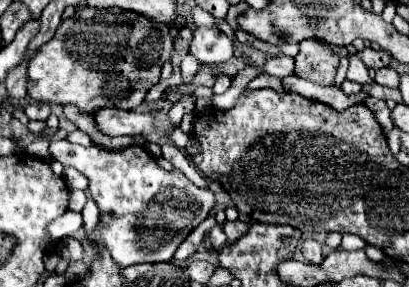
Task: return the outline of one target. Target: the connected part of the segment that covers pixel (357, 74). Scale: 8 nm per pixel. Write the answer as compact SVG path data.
M350 55L349 68L346 74L346 79L356 82L361 85L373 84L374 80L368 74L368 68L361 62L357 55Z

